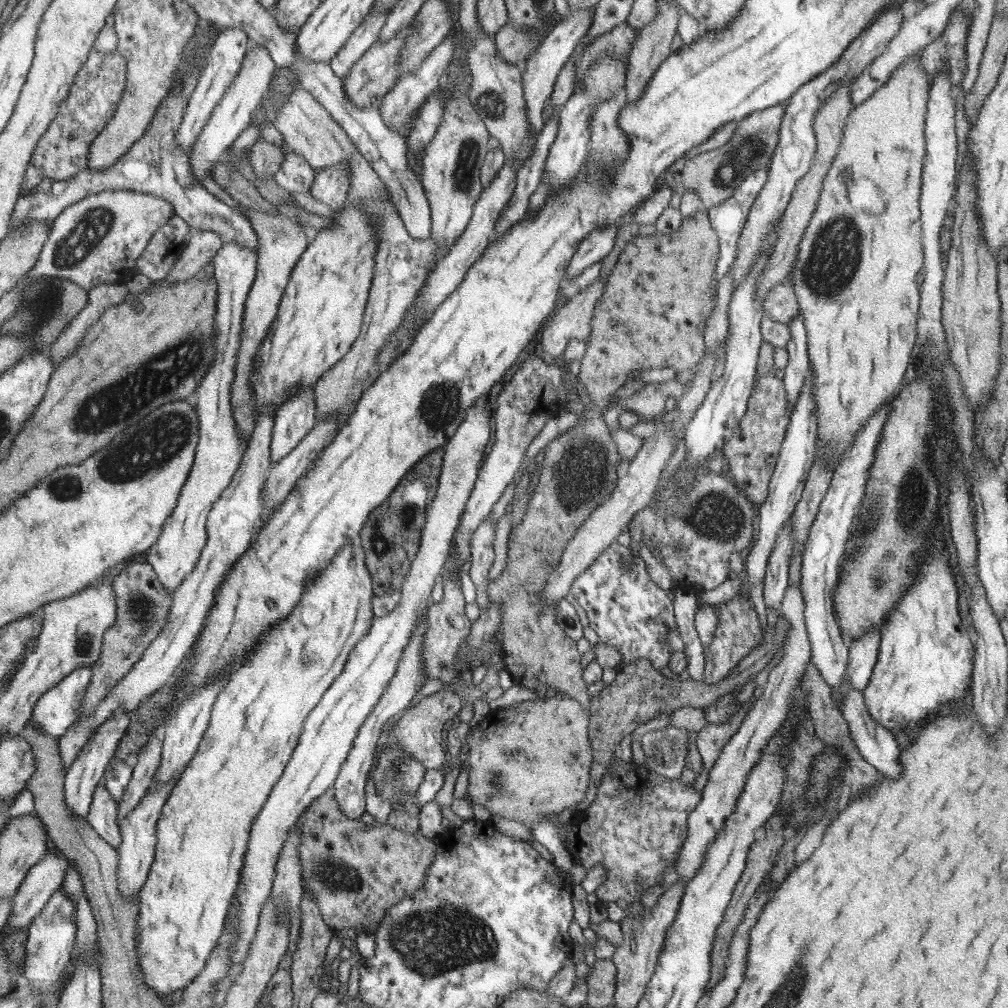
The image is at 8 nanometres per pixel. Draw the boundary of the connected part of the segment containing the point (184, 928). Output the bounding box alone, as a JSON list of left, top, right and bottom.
[138,546,375,998]

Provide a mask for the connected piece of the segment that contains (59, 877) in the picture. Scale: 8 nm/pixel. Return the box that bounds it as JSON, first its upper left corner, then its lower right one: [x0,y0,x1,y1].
[2,847,68,933]

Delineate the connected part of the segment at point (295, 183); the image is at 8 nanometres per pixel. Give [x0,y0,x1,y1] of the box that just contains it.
[273,148,316,194]

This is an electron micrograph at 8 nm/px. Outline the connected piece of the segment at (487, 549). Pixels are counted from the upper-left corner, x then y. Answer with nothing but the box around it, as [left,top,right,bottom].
[470,513,496,611]

